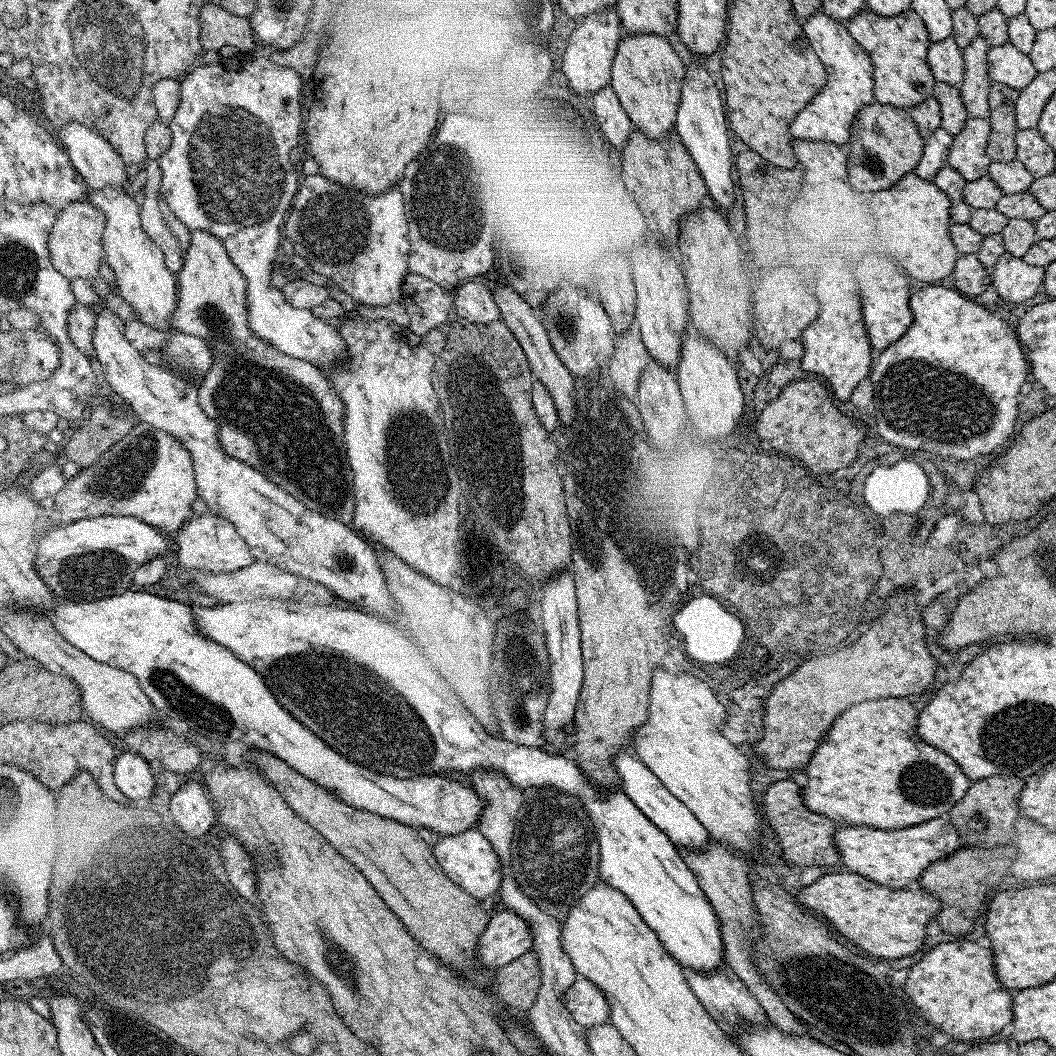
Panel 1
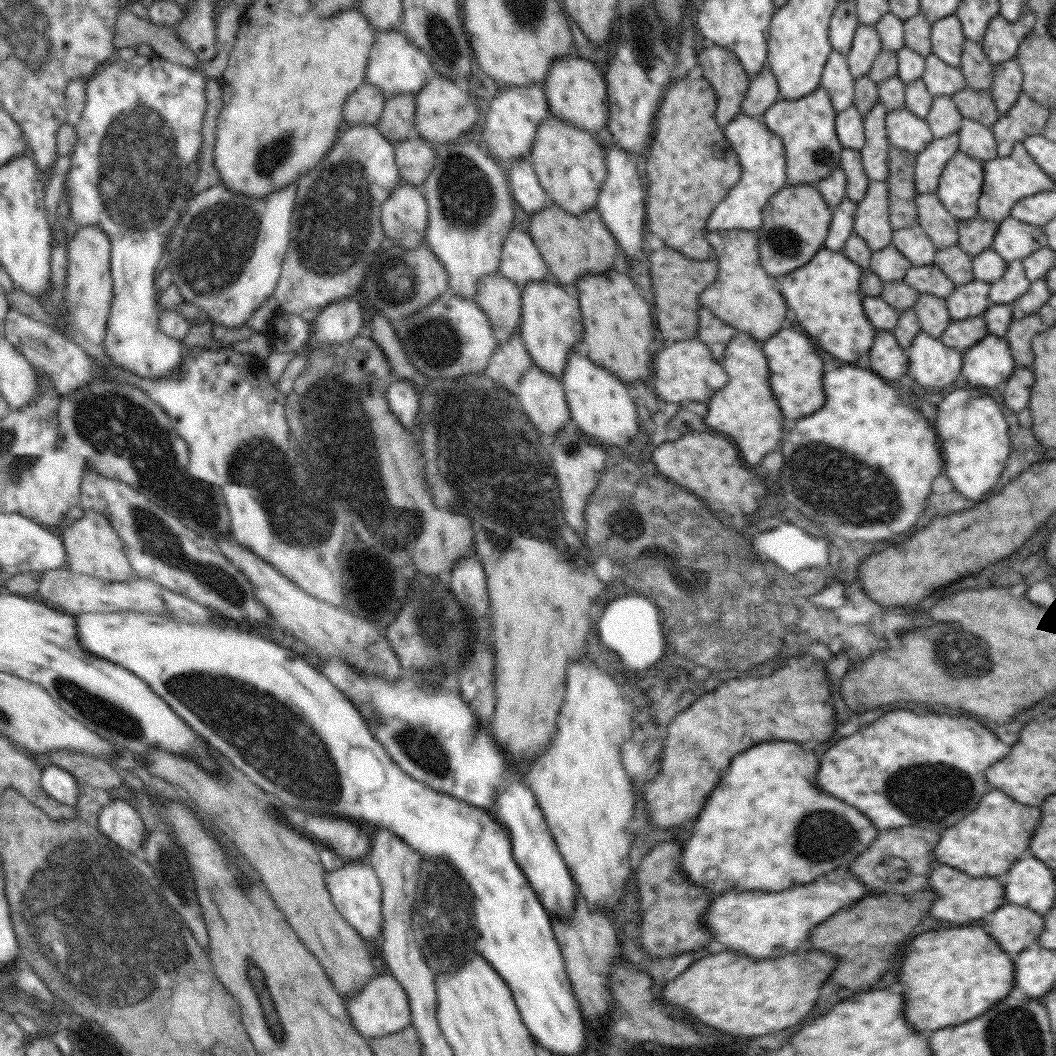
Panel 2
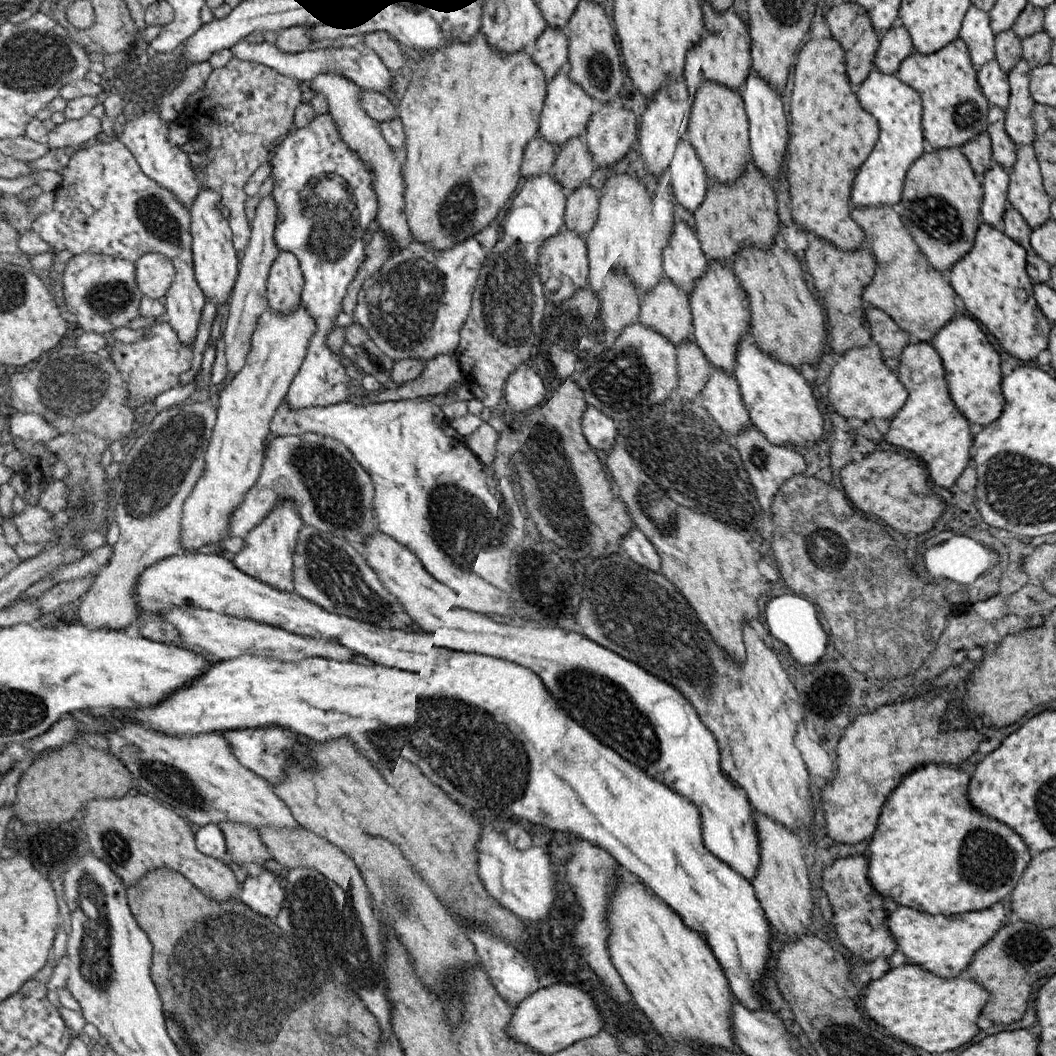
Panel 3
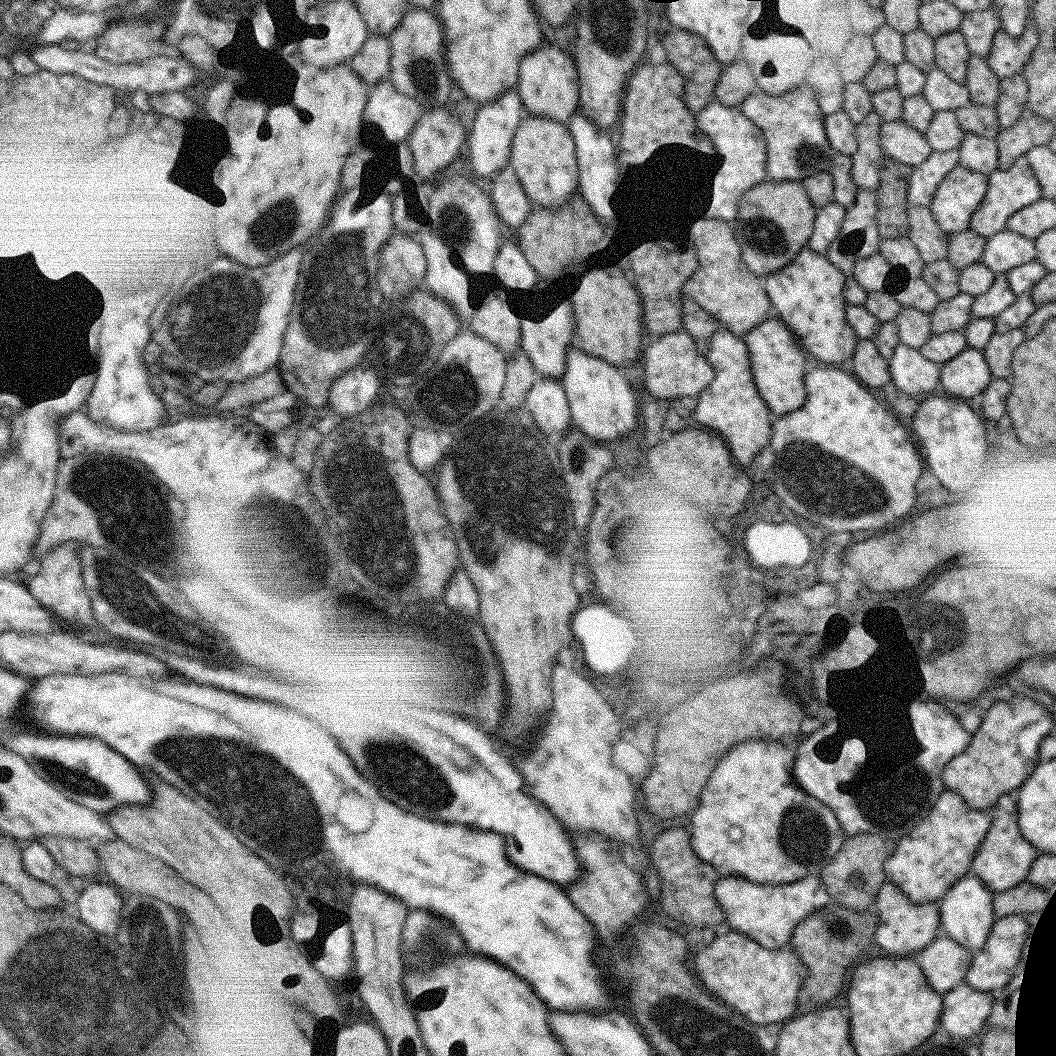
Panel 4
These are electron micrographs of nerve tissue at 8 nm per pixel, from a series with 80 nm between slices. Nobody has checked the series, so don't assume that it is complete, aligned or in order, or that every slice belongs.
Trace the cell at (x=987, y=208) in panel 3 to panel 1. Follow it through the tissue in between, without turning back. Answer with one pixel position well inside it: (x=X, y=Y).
(x=936, y=149)

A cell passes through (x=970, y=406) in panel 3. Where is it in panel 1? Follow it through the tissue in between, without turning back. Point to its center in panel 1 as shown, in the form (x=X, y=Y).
(x=884, y=291)

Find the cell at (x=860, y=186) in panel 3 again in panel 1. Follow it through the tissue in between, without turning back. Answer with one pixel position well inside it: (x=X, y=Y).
(x=847, y=62)

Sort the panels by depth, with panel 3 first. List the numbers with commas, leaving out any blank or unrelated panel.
3, 4, 2, 1

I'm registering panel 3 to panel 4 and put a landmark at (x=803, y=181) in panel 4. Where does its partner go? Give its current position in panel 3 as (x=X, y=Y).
(x=968, y=141)

